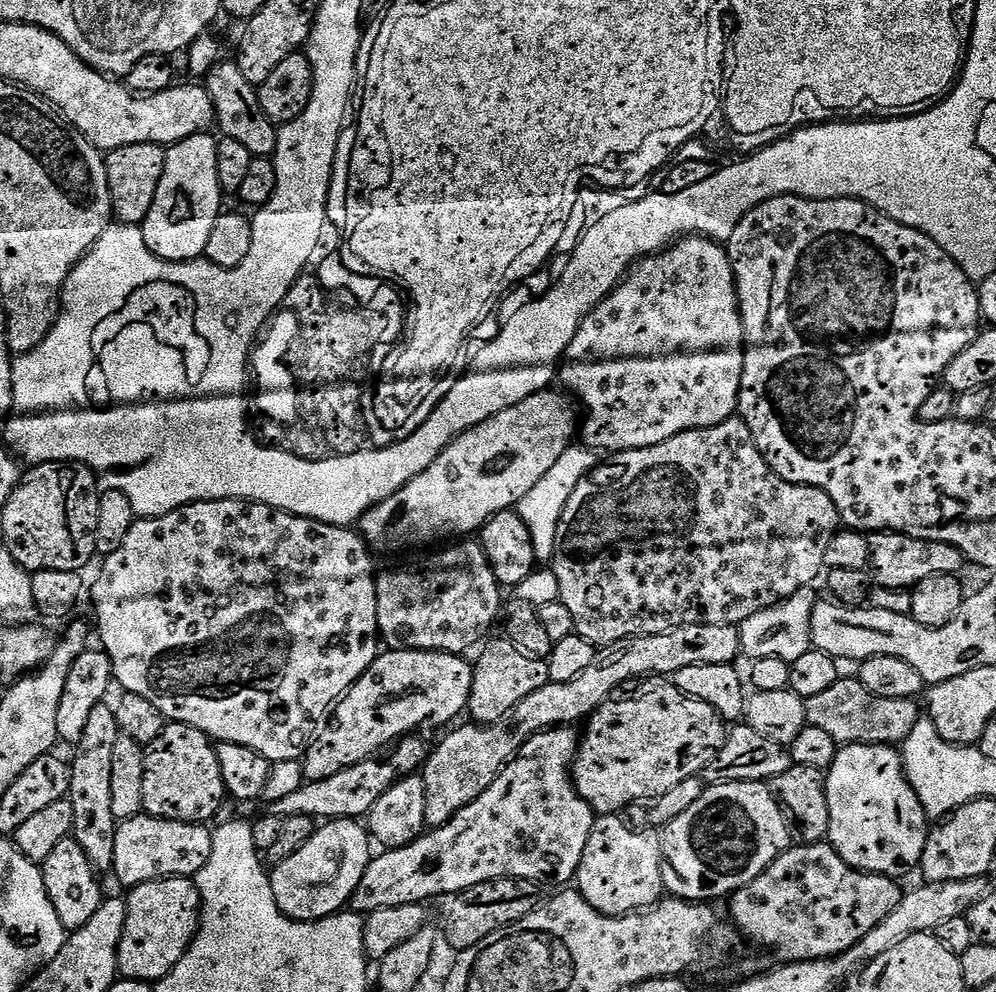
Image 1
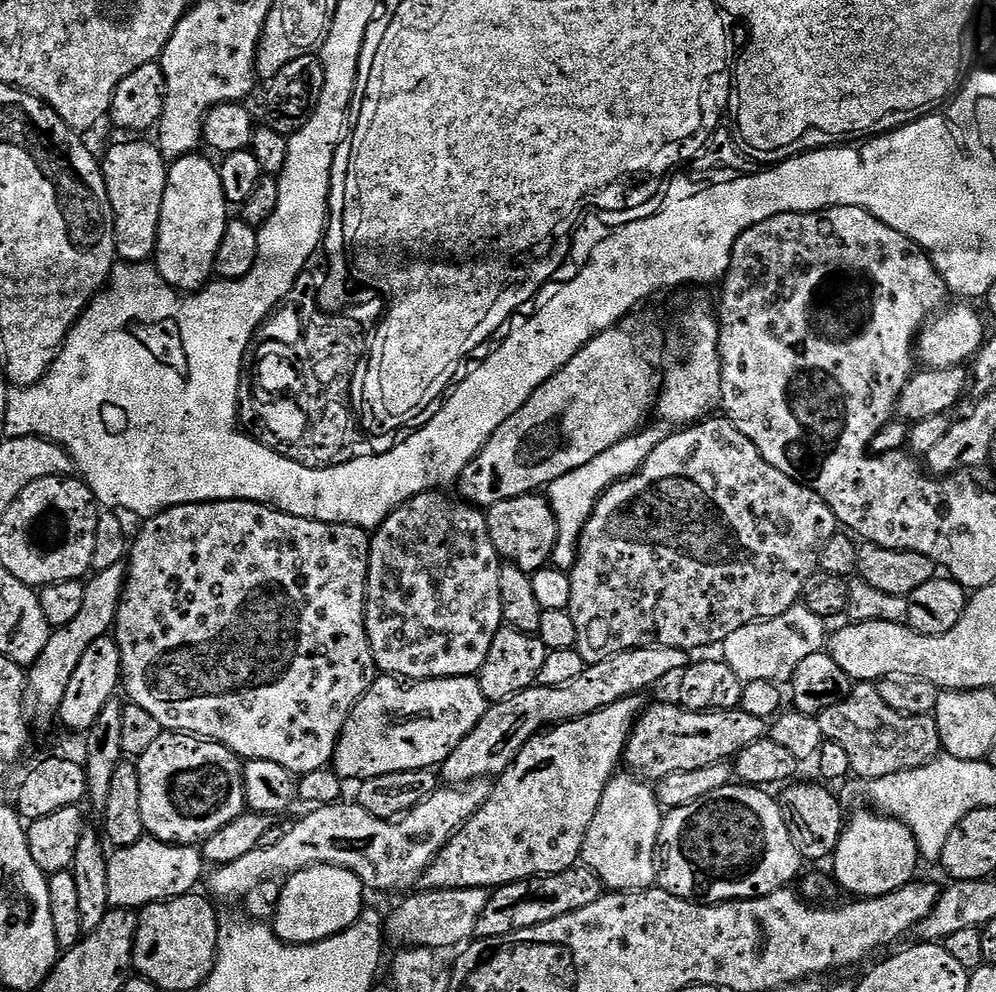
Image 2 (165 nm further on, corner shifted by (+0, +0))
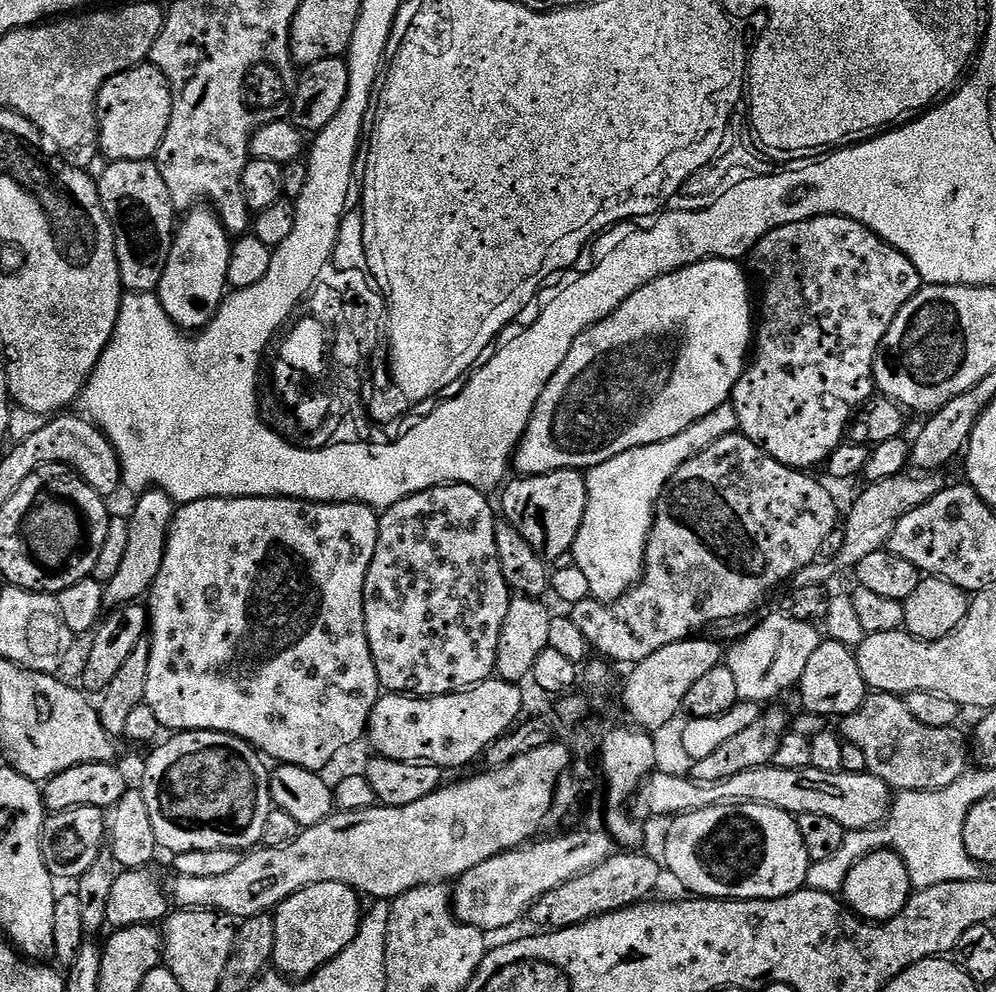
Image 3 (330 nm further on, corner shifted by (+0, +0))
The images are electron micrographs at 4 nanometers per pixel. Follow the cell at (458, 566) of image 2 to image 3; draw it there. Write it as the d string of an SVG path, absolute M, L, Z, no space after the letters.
M441 484L438 488L408 496L402 502L383 509L380 516L378 550L374 550L374 562L370 562L370 570L366 574L364 621L376 677L380 679L380 687L385 693L399 692L406 696L422 697L445 696L451 692L465 692L475 684L493 679L498 658L498 638L502 634L502 622L506 622L510 589L506 578L502 578L502 566L498 562L498 546L494 538L498 516L497 513L492 513L492 508L484 496L487 495L481 489L465 484Z

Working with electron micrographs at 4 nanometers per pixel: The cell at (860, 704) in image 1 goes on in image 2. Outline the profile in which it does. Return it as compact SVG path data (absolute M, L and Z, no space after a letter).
M872 682L857 683L847 698L822 710L818 719L824 739L845 747L846 754L850 754L852 772L865 776L868 782L929 764L942 752L935 715L903 716L882 698L879 687Z

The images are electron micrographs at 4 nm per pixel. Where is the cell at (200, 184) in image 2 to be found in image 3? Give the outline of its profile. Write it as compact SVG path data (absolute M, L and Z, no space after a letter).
M197 206L179 221L158 295L166 314L170 314L182 330L205 328L216 316L230 288L228 271L231 253L230 234L211 207Z

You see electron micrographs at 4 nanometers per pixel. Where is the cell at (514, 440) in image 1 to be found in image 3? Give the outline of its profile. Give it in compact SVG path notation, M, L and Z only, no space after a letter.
M699 260L697 264L686 266L682 270L674 270L662 278L654 278L654 282L646 282L610 318L602 318L590 330L586 330L570 346L570 354L566 354L566 362L558 366L558 374L546 382L546 390L538 398L538 402L532 411L530 422L524 431L524 437L520 439L520 445L516 448L514 468L520 476L537 476L554 470L566 470L574 468L587 470L622 454L626 450L634 450L642 446L650 446L662 442L666 438L674 438L674 434L682 434L686 426L698 422L698 418L706 418L710 410L718 410L718 406L729 403L732 391L738 382L738 378L744 373L746 361L750 356L750 349L754 344L754 296L748 293L749 273L740 269L741 265L734 260Z

